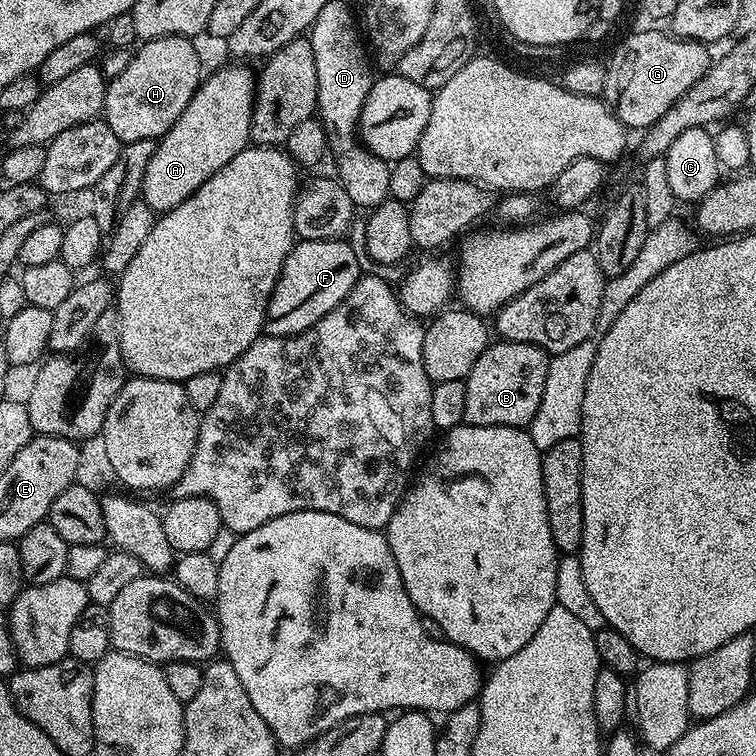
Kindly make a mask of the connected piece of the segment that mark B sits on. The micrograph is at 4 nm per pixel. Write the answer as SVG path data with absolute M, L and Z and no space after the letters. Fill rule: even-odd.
M497 339L474 362L466 386L466 414L464 423L474 426L510 426L527 429L534 414L538 414L538 402L542 402L542 390L546 386L546 370L550 356L544 349L513 340Z

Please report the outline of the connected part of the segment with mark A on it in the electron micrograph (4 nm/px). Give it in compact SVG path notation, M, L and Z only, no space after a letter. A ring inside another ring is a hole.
M232 62L229 65L229 68L220 68L209 76L207 73L201 79L194 98L190 98L186 110L178 114L178 122L174 122L168 133L160 137L154 158L146 162L140 196L158 214L174 210L186 202L186 198L190 198L202 182L214 178L214 174L218 174L234 154L249 147L258 76L243 63Z

